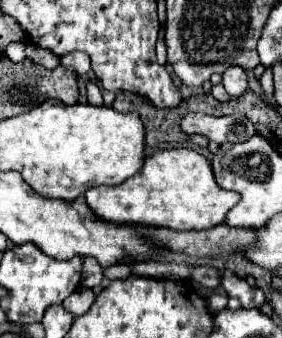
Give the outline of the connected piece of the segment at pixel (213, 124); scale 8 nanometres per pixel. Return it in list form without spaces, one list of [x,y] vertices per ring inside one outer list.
[[[188,113],[182,119],[182,131],[200,133],[218,145],[244,143],[252,135],[256,135],[254,125],[242,113],[232,113],[224,117],[212,117],[206,113]]]

